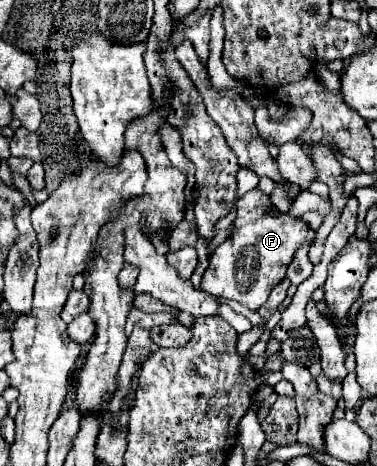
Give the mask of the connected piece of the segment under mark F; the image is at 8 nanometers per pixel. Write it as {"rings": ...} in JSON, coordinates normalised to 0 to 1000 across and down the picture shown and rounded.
{"rings":[[[668,406],[642,418],[626,444],[631,457],[621,474],[621,504],[568,534],[531,620],[568,637],[621,642],[663,667],[684,667],[711,642],[711,629],[753,599],[785,534],[812,517],[817,487],[769,457],[716,466],[716,423],[690,406]]]}

